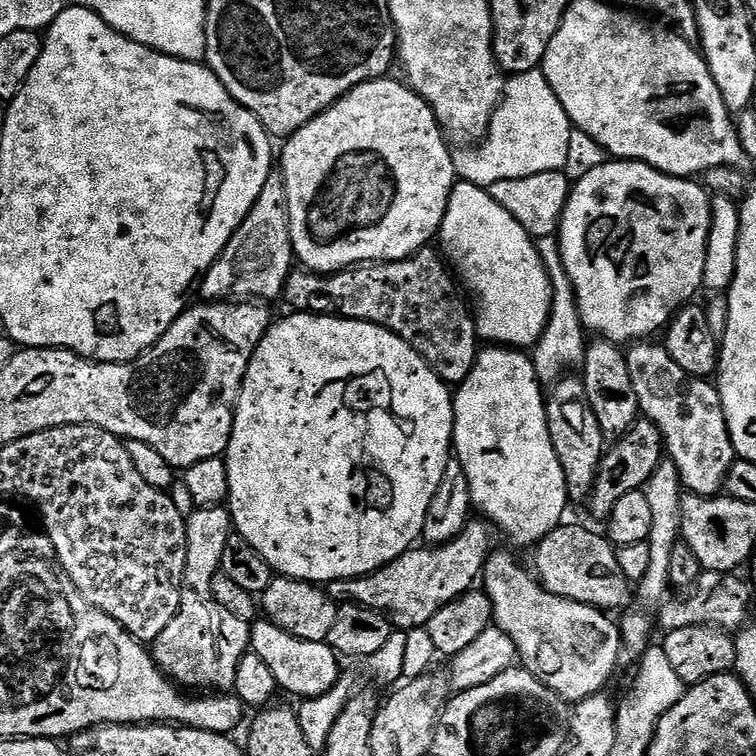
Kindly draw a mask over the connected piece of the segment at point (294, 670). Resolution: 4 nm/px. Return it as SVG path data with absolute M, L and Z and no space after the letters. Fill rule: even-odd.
M260 618L251 625L250 650L258 654L274 673L277 687L298 696L300 700L316 699L336 687L341 681L340 658L327 642L310 642L282 630L273 620Z

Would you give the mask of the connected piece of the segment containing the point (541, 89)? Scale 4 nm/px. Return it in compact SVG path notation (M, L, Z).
M543 71L517 72L504 85L504 96L492 114L488 132L479 145L476 165L466 176L467 183L489 186L507 179L524 179L567 169L572 132L573 122Z

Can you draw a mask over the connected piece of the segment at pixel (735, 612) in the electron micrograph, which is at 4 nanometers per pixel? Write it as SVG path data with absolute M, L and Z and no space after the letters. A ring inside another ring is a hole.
M704 571L702 575L696 579L695 585L691 591L687 594L680 594L677 596L680 596L677 600L675 600L675 598L665 600L658 609L658 624L659 627L660 624L664 627L663 631L665 633L689 628L695 624L708 624L712 628L723 628L725 632L732 634L749 623L750 616L748 616L748 611L752 608L752 592L748 589L747 582L736 572Z

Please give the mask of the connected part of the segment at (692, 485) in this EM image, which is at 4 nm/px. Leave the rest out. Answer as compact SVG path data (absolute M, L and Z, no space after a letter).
M656 342L633 343L626 352L641 413L658 418L667 455L678 466L681 485L688 492L699 496L723 493L730 466L738 457L726 426L720 390L711 379L686 374L670 358L667 347L652 343Z

